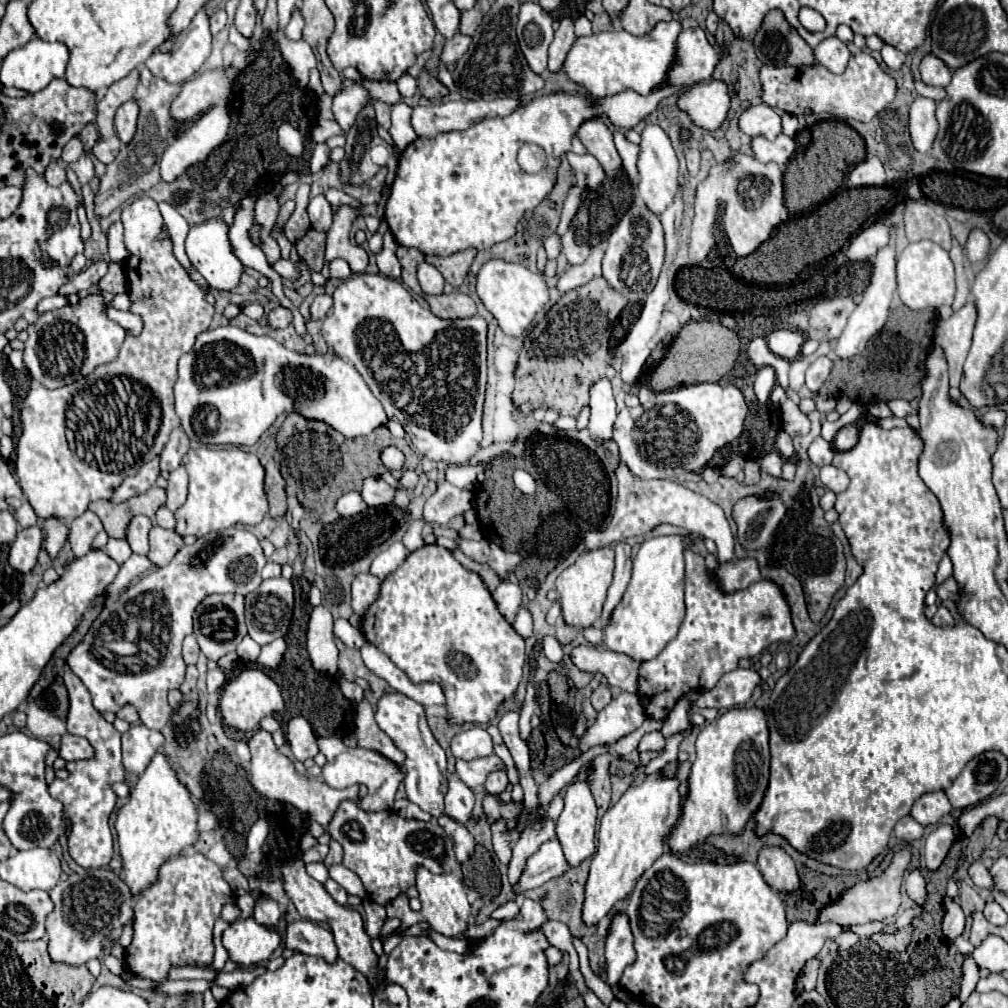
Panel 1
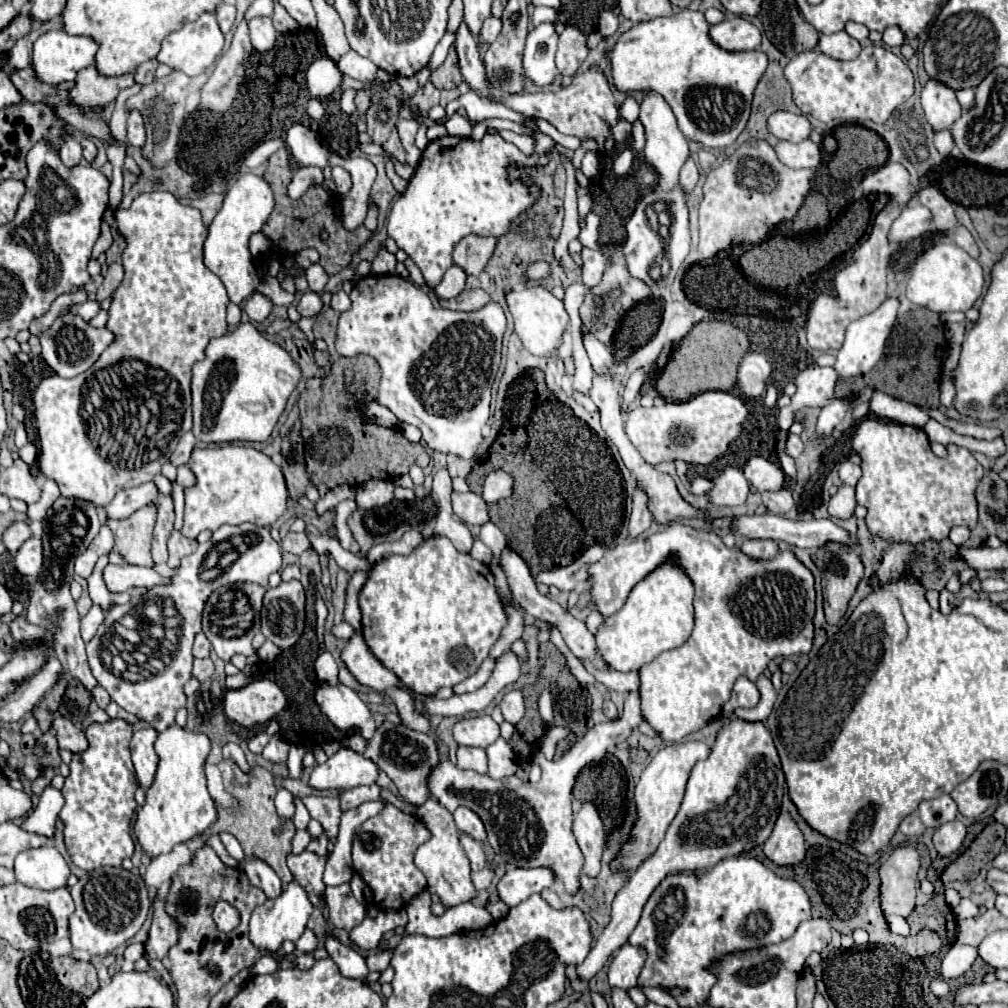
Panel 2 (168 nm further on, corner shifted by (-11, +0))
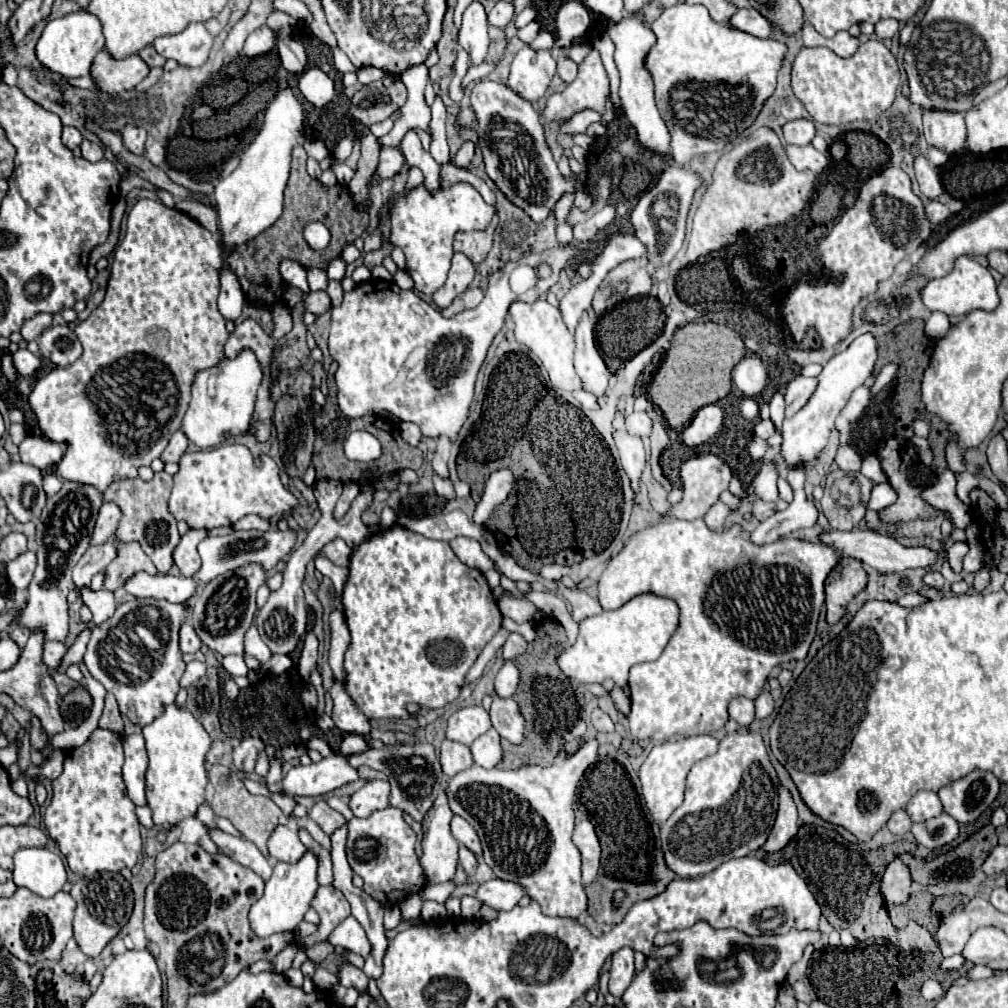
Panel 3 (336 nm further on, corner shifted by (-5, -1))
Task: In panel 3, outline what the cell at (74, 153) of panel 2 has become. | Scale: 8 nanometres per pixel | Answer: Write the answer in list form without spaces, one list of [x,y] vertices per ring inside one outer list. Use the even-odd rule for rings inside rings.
[[[66,126],[64,132],[62,132],[62,142],[64,142],[66,148],[70,148],[70,150],[78,148],[80,142],[82,142],[82,134],[80,134],[80,130],[76,130],[76,128],[72,128],[72,126]]]

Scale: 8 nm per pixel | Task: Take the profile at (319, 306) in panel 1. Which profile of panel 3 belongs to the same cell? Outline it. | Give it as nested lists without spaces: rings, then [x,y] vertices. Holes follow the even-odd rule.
[[[330,280],[330,284],[328,284],[328,290],[326,290],[328,294],[330,294],[330,298],[332,298],[332,306],[338,306],[340,302],[342,302],[342,294],[344,294],[344,290],[342,290],[342,284],[340,284],[340,280]]]

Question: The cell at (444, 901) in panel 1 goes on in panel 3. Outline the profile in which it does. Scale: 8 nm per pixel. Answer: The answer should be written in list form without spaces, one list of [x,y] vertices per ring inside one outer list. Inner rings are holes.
[[[440,794],[422,822],[424,840],[420,864],[428,884],[440,884],[454,878],[458,864],[458,842],[450,832],[452,816],[454,814],[448,806],[448,796]]]

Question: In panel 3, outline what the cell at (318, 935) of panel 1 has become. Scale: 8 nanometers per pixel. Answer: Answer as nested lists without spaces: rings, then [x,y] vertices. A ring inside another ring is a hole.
[[[346,964],[346,966],[340,970],[338,980],[340,980],[342,986],[352,986],[352,988],[356,988],[360,994],[366,994],[366,992],[368,992],[368,976],[366,976],[360,968],[356,968],[356,966],[352,966],[352,964]]]

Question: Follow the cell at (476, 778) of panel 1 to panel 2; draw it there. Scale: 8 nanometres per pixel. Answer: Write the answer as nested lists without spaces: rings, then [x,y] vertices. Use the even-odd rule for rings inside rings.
[[[458,747],[458,767],[460,769],[472,769],[480,775],[486,775],[488,773],[488,757],[486,757],[486,751],[484,749],[478,749],[478,747]]]

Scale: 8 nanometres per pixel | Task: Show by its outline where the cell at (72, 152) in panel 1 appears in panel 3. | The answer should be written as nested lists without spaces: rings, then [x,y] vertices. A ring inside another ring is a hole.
[[[84,140],[80,148],[82,148],[82,156],[84,156],[86,160],[90,160],[90,162],[98,162],[98,160],[102,160],[102,158],[104,158],[102,148],[100,148],[98,144],[90,142],[90,140]]]

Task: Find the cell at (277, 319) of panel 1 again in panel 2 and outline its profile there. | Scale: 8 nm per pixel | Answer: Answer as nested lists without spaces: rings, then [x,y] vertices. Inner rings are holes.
[[[308,291],[308,293],[304,293],[302,299],[298,301],[296,309],[298,309],[298,313],[300,313],[302,317],[314,317],[314,315],[318,315],[320,309],[322,309],[322,299],[320,299],[318,293]]]

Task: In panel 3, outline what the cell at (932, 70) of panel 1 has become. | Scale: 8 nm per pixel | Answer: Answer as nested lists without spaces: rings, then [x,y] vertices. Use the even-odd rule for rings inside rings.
[[[924,112],[924,138],[928,146],[954,154],[966,144],[966,124],[960,112]]]

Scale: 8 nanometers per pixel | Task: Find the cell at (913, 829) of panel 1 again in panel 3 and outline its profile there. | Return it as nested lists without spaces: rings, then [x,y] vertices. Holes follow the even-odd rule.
[[[896,810],[896,812],[890,816],[886,828],[888,828],[892,834],[900,834],[900,836],[902,836],[902,834],[910,832],[910,824],[912,824],[912,820],[910,820],[910,816],[906,814],[906,810]]]

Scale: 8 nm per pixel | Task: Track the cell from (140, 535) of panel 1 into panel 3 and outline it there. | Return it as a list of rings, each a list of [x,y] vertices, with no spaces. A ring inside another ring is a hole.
[[[156,472],[150,482],[144,482],[140,478],[116,480],[102,494],[104,502],[112,502],[122,510],[122,518],[118,522],[114,536],[122,542],[140,542],[146,556],[154,562],[154,566],[162,574],[168,574],[172,570],[172,566],[174,566],[172,552],[180,540],[176,520],[168,512],[170,492],[172,492],[172,476],[166,472]]]

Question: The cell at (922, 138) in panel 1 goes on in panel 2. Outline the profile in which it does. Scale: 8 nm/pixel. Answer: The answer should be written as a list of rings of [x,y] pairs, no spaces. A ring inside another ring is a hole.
[[[940,129],[940,131],[934,131],[934,145],[938,149],[938,153],[942,157],[946,157],[950,153],[950,149],[954,147],[954,141],[952,141],[952,135],[948,129]]]

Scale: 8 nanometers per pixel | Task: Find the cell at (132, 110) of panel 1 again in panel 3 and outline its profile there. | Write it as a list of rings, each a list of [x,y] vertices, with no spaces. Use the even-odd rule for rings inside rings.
[[[130,126],[130,128],[124,128],[122,130],[122,140],[124,140],[124,146],[142,156],[144,154],[144,142],[146,142],[146,130],[144,128],[138,128],[138,126]]]

